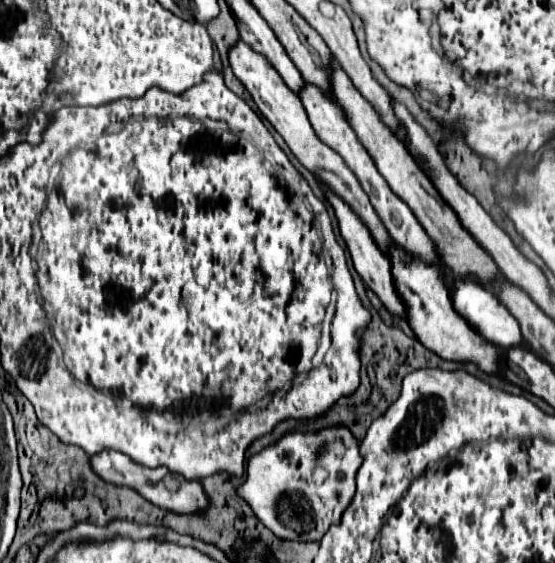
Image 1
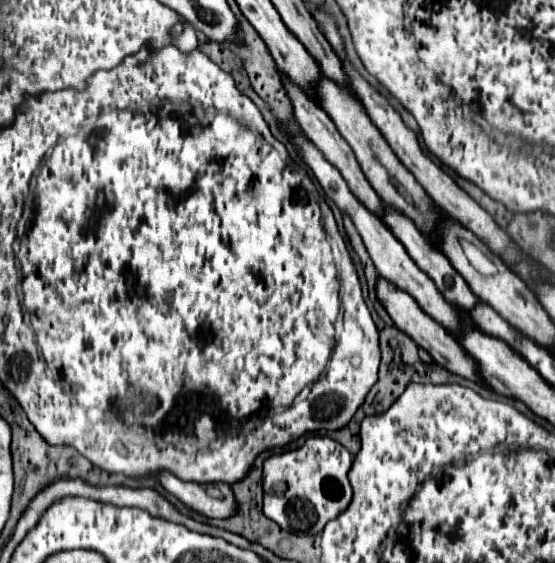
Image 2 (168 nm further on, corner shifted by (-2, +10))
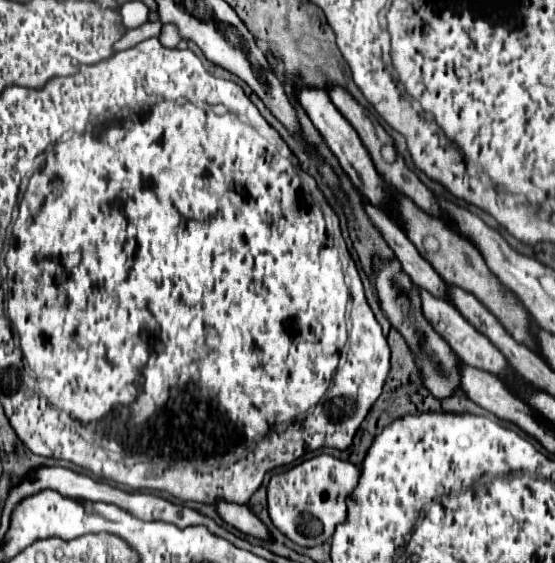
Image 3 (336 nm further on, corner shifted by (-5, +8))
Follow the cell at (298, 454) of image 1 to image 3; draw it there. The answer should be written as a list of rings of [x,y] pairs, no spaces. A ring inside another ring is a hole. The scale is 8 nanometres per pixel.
[[[328,453],[316,455],[312,459],[302,461],[300,465],[290,467],[288,471],[280,471],[280,473],[272,475],[272,479],[268,483],[268,513],[270,513],[272,523],[288,539],[292,539],[294,543],[304,545],[304,547],[314,547],[314,545],[322,545],[322,543],[330,541],[336,525],[346,519],[346,499],[348,499],[350,491],[356,487],[358,475],[360,475],[360,469],[356,465],[352,465],[350,461],[336,459]]]

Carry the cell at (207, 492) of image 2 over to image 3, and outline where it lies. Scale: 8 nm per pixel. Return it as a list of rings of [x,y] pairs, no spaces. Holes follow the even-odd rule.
[[[220,501],[214,505],[216,513],[232,527],[240,529],[246,535],[252,537],[262,537],[262,539],[270,539],[268,529],[264,527],[264,523],[248,509],[248,505],[238,505],[238,503],[230,503],[230,501]]]

